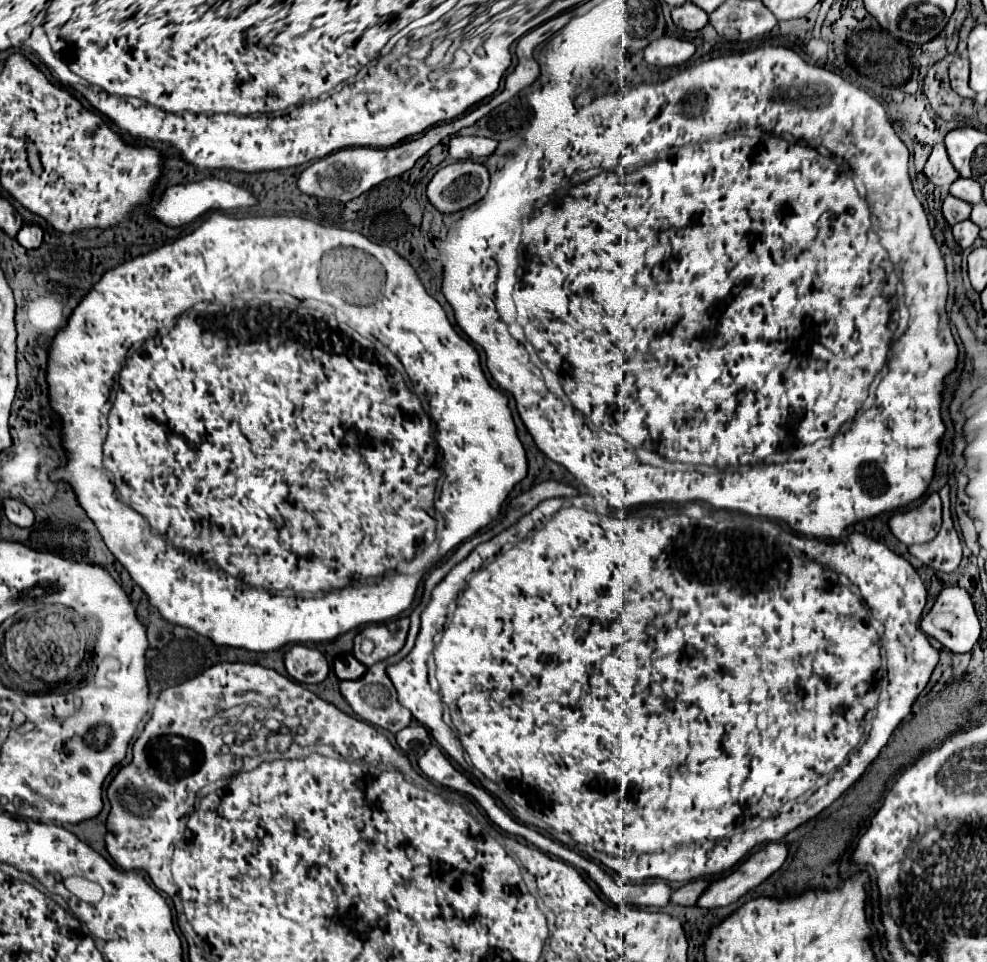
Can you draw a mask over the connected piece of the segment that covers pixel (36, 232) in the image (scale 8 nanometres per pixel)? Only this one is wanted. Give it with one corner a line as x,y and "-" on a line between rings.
26,223
26,225
22,225
22,229
18,231
18,235
16,235
16,241
22,245
22,247
26,247
26,249
36,249
36,247
40,247
40,243
42,243
42,229
38,227
38,225
34,225
34,223

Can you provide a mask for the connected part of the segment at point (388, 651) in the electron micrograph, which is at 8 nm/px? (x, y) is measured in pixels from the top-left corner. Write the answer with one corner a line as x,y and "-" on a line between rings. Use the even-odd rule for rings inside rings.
400,617
382,625
368,625
364,627
356,637
354,637
354,657
364,663
366,667
374,665
376,661
382,661
390,655
394,655
396,651
402,649
404,641
406,641
406,633
408,633
408,619
-
368,637
374,641
374,651
370,655
364,655
360,651
360,641

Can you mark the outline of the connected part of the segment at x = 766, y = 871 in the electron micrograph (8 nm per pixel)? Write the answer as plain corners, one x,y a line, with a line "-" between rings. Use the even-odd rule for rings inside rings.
784,843
764,845
758,853
754,853
748,861
744,861
728,877
714,879
706,887
706,891
702,893
696,905
704,909
714,909
714,907
726,907
730,903
736,903
748,891
752,891
762,881
766,881
776,869
780,869
786,855
788,855
788,847

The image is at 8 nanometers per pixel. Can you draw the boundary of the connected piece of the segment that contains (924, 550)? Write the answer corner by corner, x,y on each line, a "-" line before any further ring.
942,487
938,493
940,493
940,499
942,499
942,509
944,509
940,533
930,543
912,545
908,551
916,559
920,559
924,565
928,565
936,571
952,573
952,571
956,571
956,567
962,561
962,545
960,545
958,533
956,533
952,517
950,517
950,499
948,499
950,489

